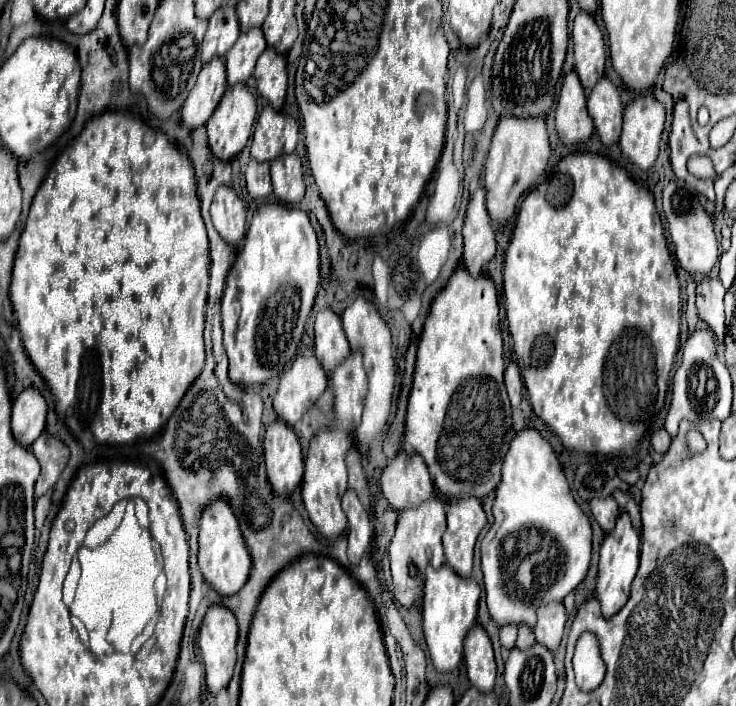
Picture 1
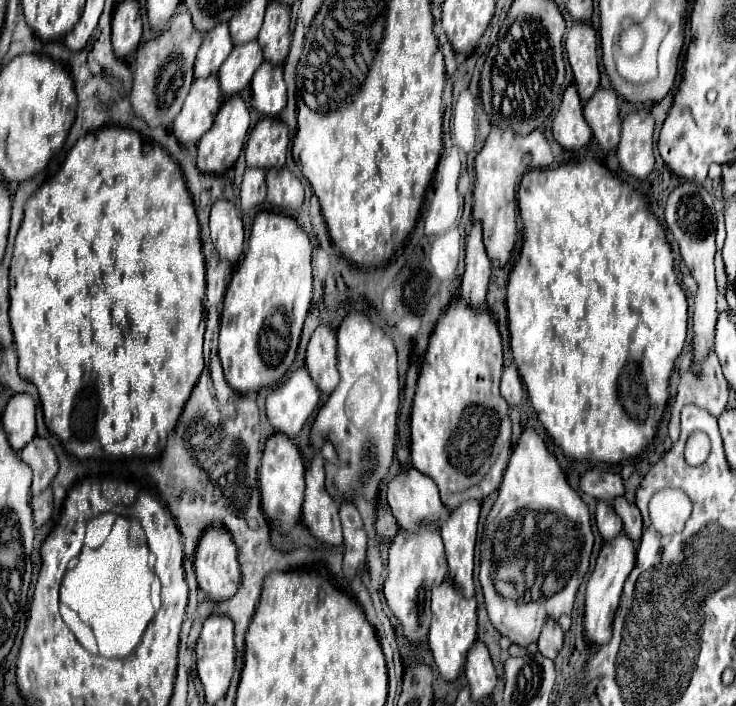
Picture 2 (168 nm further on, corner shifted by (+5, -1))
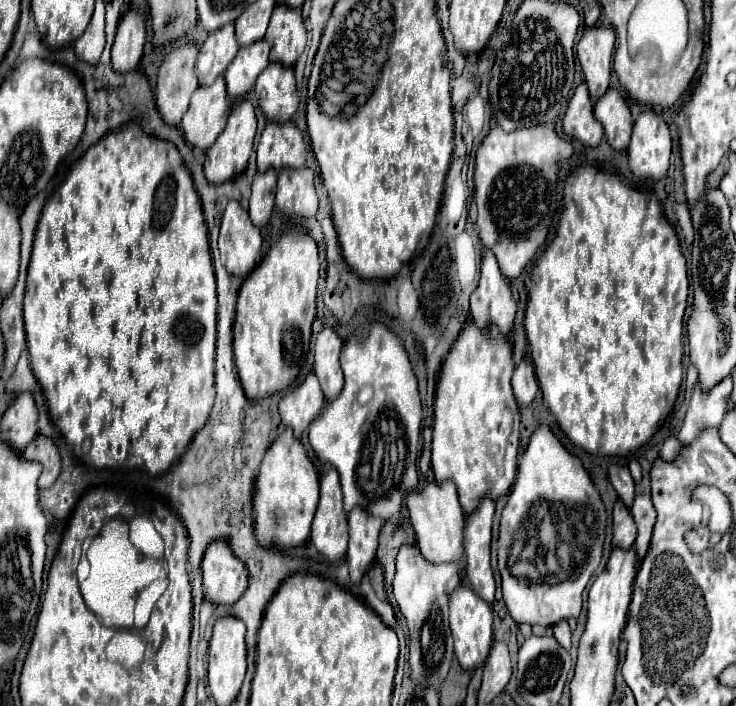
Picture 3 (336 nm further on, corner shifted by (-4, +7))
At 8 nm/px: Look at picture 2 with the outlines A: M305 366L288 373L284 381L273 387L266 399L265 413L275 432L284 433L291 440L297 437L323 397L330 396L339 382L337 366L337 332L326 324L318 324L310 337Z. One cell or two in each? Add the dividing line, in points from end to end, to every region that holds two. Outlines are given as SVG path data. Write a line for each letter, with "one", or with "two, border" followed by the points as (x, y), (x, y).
A: two, border (305, 366), (314, 382), (322, 397)

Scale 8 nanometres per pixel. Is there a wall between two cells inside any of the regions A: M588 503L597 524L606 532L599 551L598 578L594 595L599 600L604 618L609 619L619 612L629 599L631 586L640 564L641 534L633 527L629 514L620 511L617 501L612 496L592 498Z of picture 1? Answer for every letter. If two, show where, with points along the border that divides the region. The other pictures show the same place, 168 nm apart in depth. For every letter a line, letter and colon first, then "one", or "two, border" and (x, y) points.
A: two, border (620, 511), (614, 526), (606, 533)

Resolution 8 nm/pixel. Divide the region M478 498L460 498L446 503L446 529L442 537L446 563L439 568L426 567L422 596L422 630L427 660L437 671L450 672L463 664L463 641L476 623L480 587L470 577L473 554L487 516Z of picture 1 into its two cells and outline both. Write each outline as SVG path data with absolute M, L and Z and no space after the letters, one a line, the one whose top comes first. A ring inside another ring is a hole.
M460 498L446 503L446 529L442 537L446 563L457 574L470 577L473 554L487 516L478 498Z
M444 563L439 568L426 567L422 596L422 630L427 660L437 671L450 672L463 664L463 641L476 623L480 587L471 577L464 577Z

